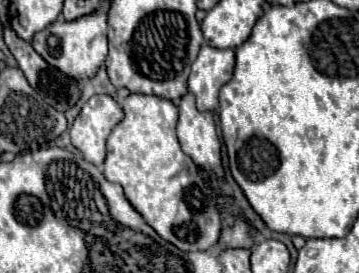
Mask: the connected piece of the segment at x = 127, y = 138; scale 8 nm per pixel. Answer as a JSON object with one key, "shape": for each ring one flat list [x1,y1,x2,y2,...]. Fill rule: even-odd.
{"shape":[[142,93,128,95,120,105,124,119,108,137,108,155,104,163,106,179,122,185,130,205,162,239,170,241,180,251,210,249,218,241,222,229,220,211,216,209,210,187,202,179,198,167,178,145,178,107,168,99],[182,223,184,235,178,237]]}

